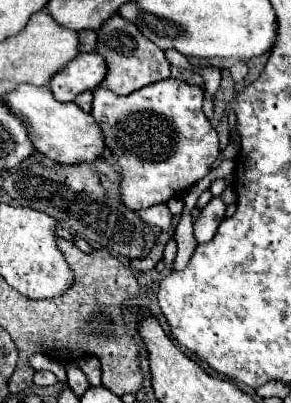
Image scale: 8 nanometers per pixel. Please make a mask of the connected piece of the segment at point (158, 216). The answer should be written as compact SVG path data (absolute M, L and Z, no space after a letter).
M158 203L150 209L144 209L144 211L138 212L139 217L148 223L148 225L156 225L160 229L170 229L172 227L172 213L168 211L166 203Z

